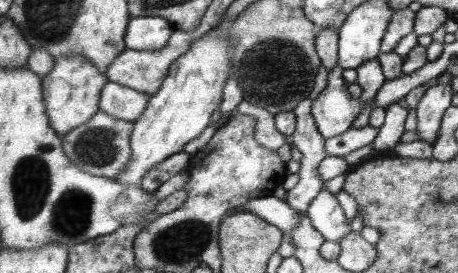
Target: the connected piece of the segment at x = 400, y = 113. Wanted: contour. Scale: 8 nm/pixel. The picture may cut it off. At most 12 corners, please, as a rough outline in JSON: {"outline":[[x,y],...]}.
{"outline":[[398,103],[385,109],[372,148],[384,153],[401,142],[408,110]]}

